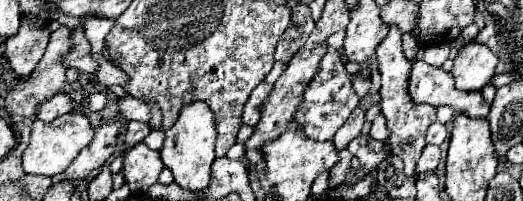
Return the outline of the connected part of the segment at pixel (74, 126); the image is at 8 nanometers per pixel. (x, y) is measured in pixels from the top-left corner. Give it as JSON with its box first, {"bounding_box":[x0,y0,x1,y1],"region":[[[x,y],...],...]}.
{"bounding_box":[22,114,94,176],"region":[[[64,114],[58,116],[52,122],[40,122],[36,120],[36,124],[32,124],[32,136],[30,136],[30,144],[24,150],[22,156],[22,168],[28,174],[42,174],[42,176],[56,176],[60,172],[64,172],[64,168],[68,168],[68,164],[78,156],[78,152],[90,144],[94,136],[94,130],[90,128],[90,122],[84,114]]]}

